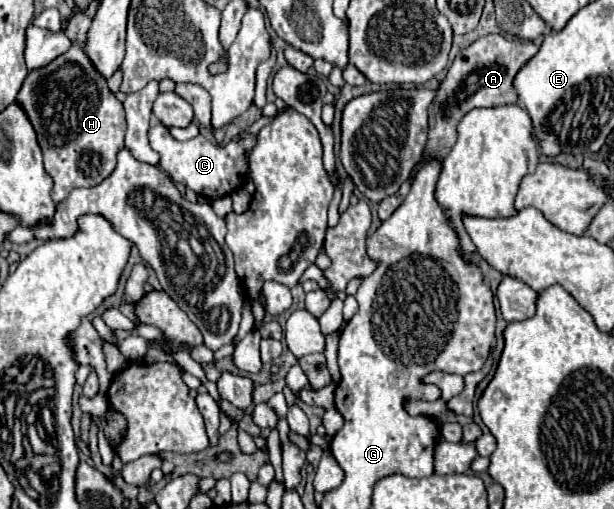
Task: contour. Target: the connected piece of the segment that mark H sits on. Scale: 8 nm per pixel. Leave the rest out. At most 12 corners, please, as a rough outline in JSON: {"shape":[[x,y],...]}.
{"shape":[[80,46],[30,72],[54,202],[100,184],[124,108]]}

